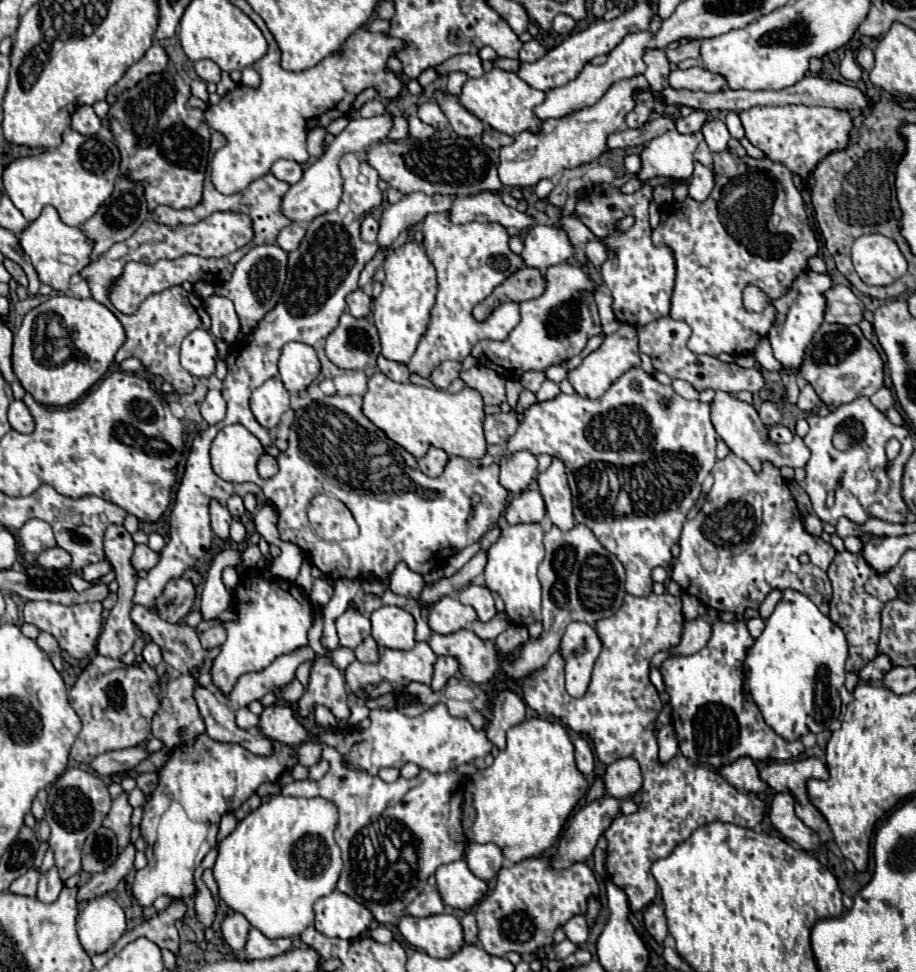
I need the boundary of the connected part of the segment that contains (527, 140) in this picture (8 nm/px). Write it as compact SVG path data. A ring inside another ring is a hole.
M644 76L616 82L592 108L582 108L562 118L548 118L540 124L538 132L524 130L516 136L514 144L500 148L498 156L498 178L504 186L534 186L542 178L552 178L566 168L596 160L606 150L606 140L612 132L624 128L624 116L636 106L632 98L634 90L646 90L648 82Z

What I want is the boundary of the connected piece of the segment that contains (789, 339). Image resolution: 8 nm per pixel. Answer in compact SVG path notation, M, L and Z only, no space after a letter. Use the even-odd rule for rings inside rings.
M804 270L788 288L788 292L774 300L776 306L776 322L772 324L770 332L768 332L768 340L772 344L774 350L774 358L782 364L782 374L800 374L800 368L804 364L804 354L806 348L814 336L814 332L820 328L820 324L824 322L824 310L826 310L826 296L824 292L828 292L832 288L832 278L830 274L818 274L812 270Z

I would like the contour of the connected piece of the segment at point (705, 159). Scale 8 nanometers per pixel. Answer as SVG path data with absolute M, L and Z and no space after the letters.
M700 142L698 144L698 148L696 148L696 152L694 152L694 158L698 160L698 162L702 162L704 166L712 166L712 152L710 152L710 148L706 146L706 142Z

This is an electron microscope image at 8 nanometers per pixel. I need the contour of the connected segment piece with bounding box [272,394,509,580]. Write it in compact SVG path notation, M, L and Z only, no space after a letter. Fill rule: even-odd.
M334 394L314 402L314 406L326 406L326 410L338 410L338 414L346 414L354 426L362 426L366 434L374 434L374 442L378 442L378 446L386 446L382 454L374 454L374 466L370 466L370 474L374 474L374 478L370 478L370 490L338 490L334 484L322 478L322 470L318 470L314 462L306 462L306 454L302 454L302 446L298 446L298 422L292 424L294 430L290 430L288 436L288 450L278 456L280 470L276 476L272 476L286 478L290 484L286 486L286 518L278 518L278 532L284 542L292 542L306 550L310 562L326 576L336 578L338 572L340 578L364 576L366 580L382 580L400 558L410 566L410 570L428 574L432 568L438 568L438 564L446 560L450 552L460 552L462 548L480 540L498 522L507 507L509 492L499 483L498 464L476 468L468 460L452 456L444 474L430 478L418 468L412 468L414 462L410 454L400 454L398 458L402 464L398 464L398 460L394 464L392 440L362 414L360 396ZM318 494L336 496L352 510L352 516L360 526L358 538L334 542L320 540L314 534L306 510L310 500ZM474 494L480 496L480 502L476 506L476 516L470 518L470 498Z

